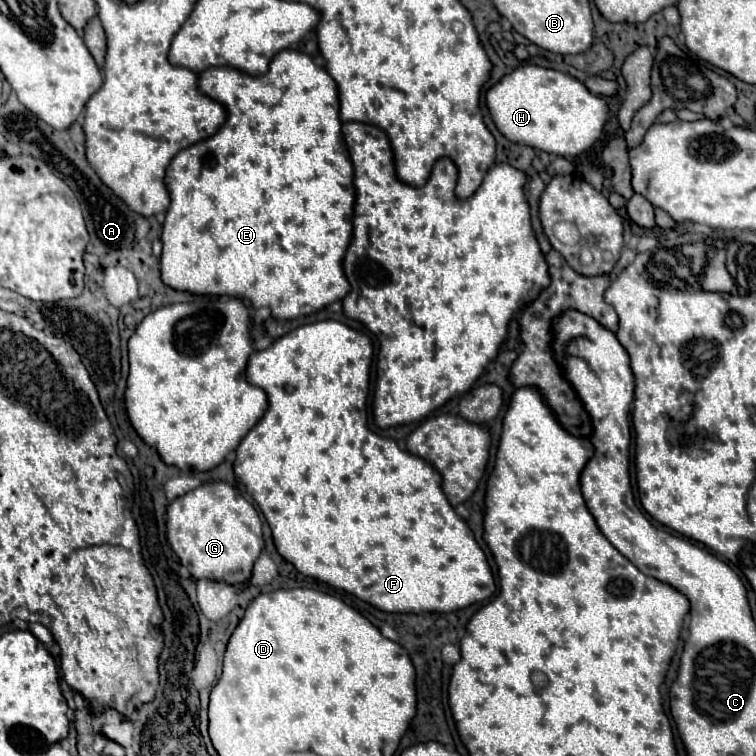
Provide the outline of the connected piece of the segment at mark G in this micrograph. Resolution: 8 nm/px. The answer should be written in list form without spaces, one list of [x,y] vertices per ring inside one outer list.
[[[224,481],[216,483],[204,483],[182,497],[176,497],[168,505],[168,541],[174,549],[174,553],[180,557],[182,565],[192,573],[194,579],[216,579],[216,581],[226,581],[232,585],[246,583],[252,575],[252,565],[262,553],[264,547],[264,537],[262,537],[262,521],[256,511],[256,507],[242,497],[232,485]]]

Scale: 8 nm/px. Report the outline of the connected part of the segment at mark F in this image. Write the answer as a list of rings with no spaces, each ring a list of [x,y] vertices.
[[[318,321],[312,325],[302,325],[294,329],[292,333],[280,337],[264,351],[254,351],[248,361],[246,379],[262,387],[268,395],[268,409],[264,417],[248,431],[248,435],[242,439],[242,443],[236,449],[236,463],[234,473],[244,481],[246,493],[252,497],[252,501],[262,509],[270,529],[272,537],[276,533],[276,549],[278,553],[290,561],[302,575],[320,579],[336,589],[344,589],[346,593],[356,595],[358,599],[388,611],[388,613],[422,613],[422,611],[436,611],[436,613],[450,613],[464,609],[472,603],[484,601],[496,593],[496,583],[492,569],[486,561],[484,551],[474,539],[472,529],[464,519],[460,519],[446,499],[442,491],[442,475],[422,457],[412,455],[408,451],[402,451],[392,439],[380,437],[374,431],[368,429],[368,417],[366,417],[366,397],[368,397],[368,381],[370,381],[370,365],[372,365],[374,345],[370,337],[364,333],[354,331],[352,327],[340,323],[340,321]]]

